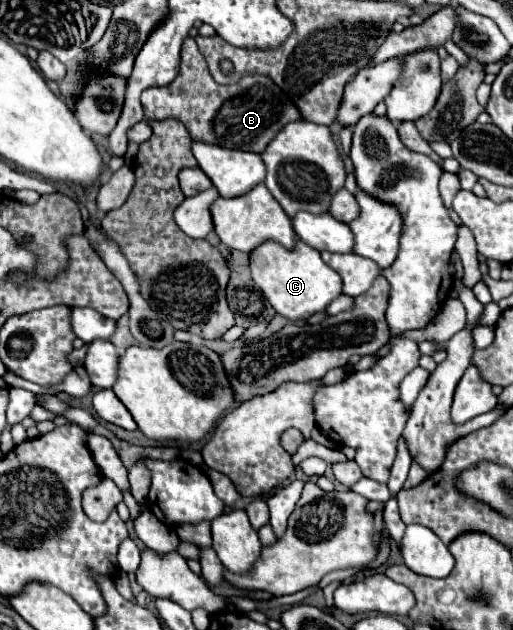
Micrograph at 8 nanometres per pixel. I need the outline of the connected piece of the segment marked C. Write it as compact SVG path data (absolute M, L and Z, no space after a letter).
M268 242L264 246L258 246L250 254L250 270L252 278L262 290L262 294L268 298L272 308L288 318L288 320L304 320L316 312L324 312L332 300L336 300L342 294L342 280L340 276L324 264L320 258L320 252L310 248L304 242L296 244L296 250L284 250L284 246L276 242Z

